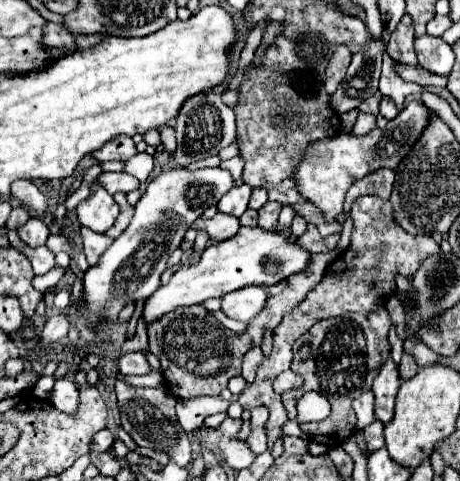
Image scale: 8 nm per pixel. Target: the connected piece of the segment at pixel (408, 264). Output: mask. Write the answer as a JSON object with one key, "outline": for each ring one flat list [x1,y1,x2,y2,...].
{"outline":[[367,195,359,197,351,205,351,217,355,223,351,247,343,251,331,265,329,273,323,275,321,283,305,297,303,303,299,303,291,313,283,317,279,327,273,333,273,353,269,359,263,359,261,367,257,369,255,381,247,387,247,391,241,393,239,403,243,409,253,409,257,405,265,405,269,409,269,423,267,423,267,437,281,437,279,427,287,421,285,407,281,403,281,395,273,391,273,381,281,371,287,371,293,359,291,347,293,343,311,329,313,323,319,319,329,319,337,315,345,315,351,311,371,311,375,305,393,291,395,287,395,275,401,273,405,277,411,277,417,269,423,257,437,255,439,245,433,241,431,235,409,235,393,221,393,209,389,201,381,201,379,197]]}

